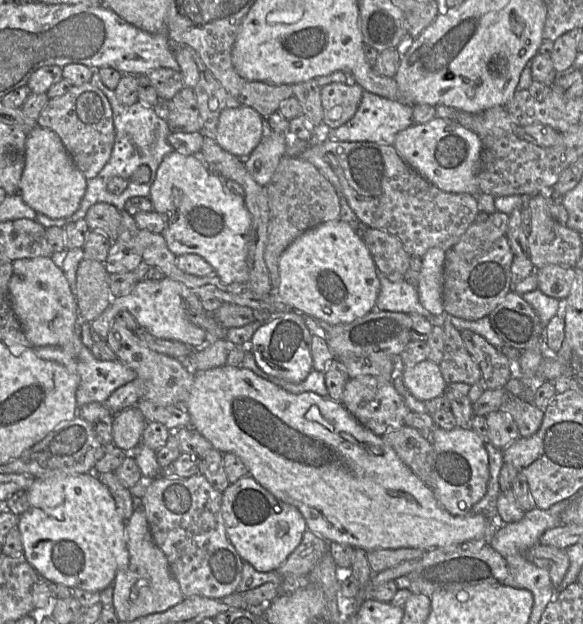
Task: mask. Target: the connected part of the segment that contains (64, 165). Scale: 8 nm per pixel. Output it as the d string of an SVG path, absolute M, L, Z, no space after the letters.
M36 125L26 139L25 167L19 184L23 201L51 219L68 218L78 210L86 188L87 179L75 166L59 136Z

